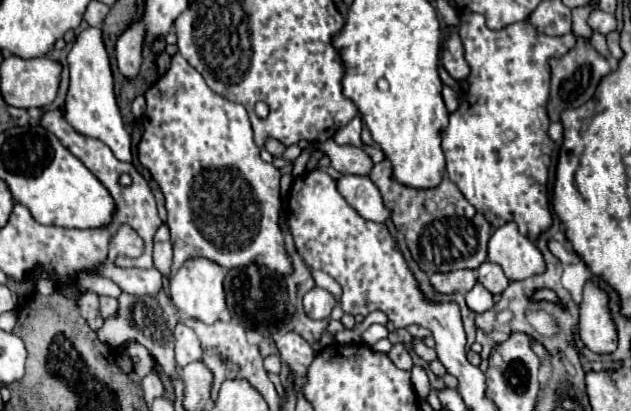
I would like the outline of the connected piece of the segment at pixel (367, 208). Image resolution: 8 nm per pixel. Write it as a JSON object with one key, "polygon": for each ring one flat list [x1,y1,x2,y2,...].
{"polygon":[[342,176,338,180,338,190,362,218,372,222,386,222,390,218,380,190,376,190,376,184,368,176]]}

